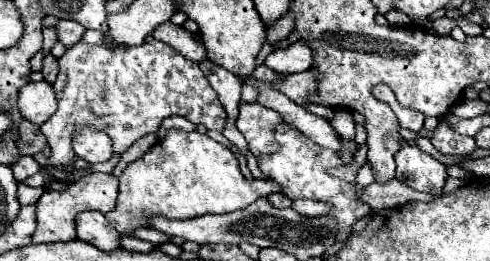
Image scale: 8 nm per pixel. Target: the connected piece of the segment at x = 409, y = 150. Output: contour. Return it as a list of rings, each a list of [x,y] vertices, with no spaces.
[[[403,143],[401,149],[395,153],[395,163],[397,163],[395,177],[417,191],[429,193],[435,187],[443,187],[447,181],[445,165],[441,165],[431,155],[423,153],[417,145]]]

